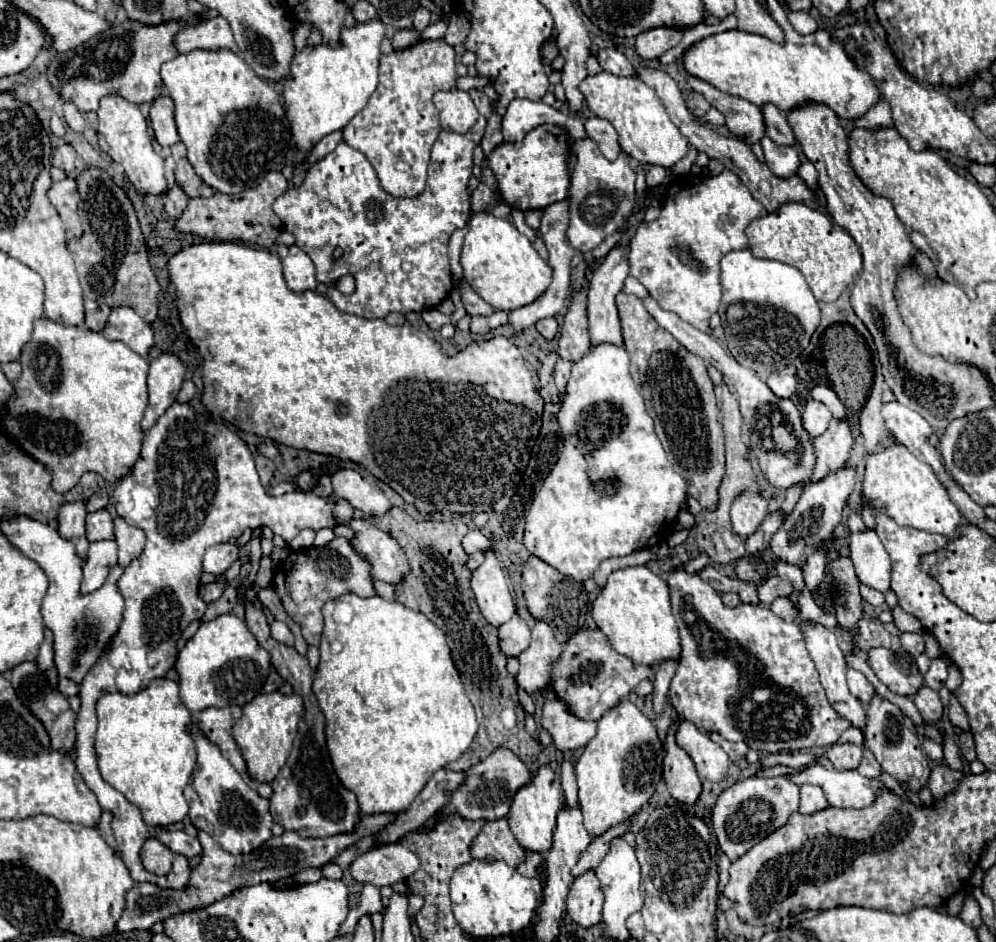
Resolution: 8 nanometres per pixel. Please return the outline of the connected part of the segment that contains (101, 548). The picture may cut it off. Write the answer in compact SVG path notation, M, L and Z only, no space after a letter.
M96 541L90 543L86 565L84 565L84 579L82 579L82 593L92 593L106 581L110 567L116 565L118 547L116 541Z

